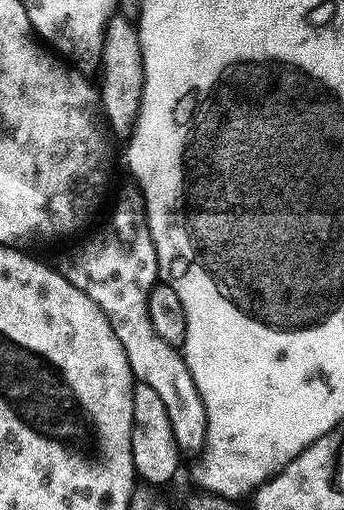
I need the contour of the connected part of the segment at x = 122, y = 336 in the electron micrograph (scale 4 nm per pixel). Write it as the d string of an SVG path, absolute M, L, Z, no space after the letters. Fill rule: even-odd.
M137 201L126 202L110 214L110 219L75 252L64 267L66 279L101 308L116 332L116 340L128 356L135 379L155 390L168 408L172 432L183 455L203 453L206 445L206 413L200 392L186 367L186 359L175 347L164 344L152 328L148 316L148 296L159 281L158 261L146 219Z

